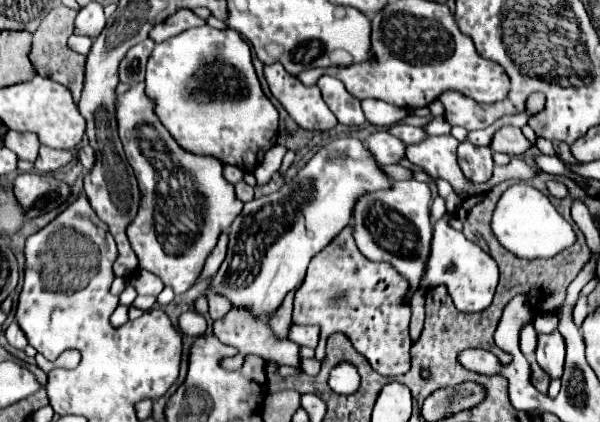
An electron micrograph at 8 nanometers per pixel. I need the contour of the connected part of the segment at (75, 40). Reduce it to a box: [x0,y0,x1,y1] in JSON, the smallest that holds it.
[68,35,92,55]

